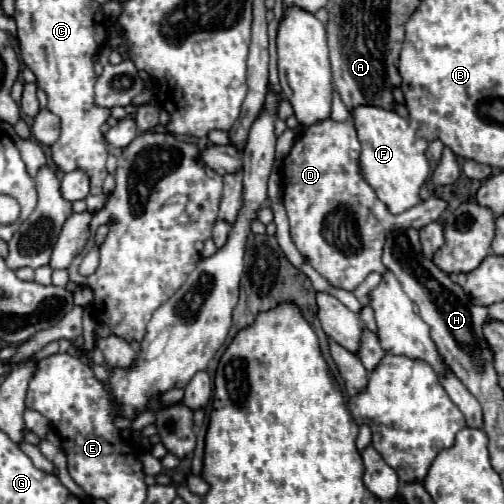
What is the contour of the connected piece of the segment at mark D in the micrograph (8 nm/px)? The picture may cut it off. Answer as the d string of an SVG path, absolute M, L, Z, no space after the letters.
M328 118L308 126L284 158L284 174L284 208L296 248L316 272L344 290L356 290L370 272L388 272L382 264L382 246L390 230L420 230L446 210L444 200L430 196L398 216L388 212L362 176L360 142L352 118L346 122Z

